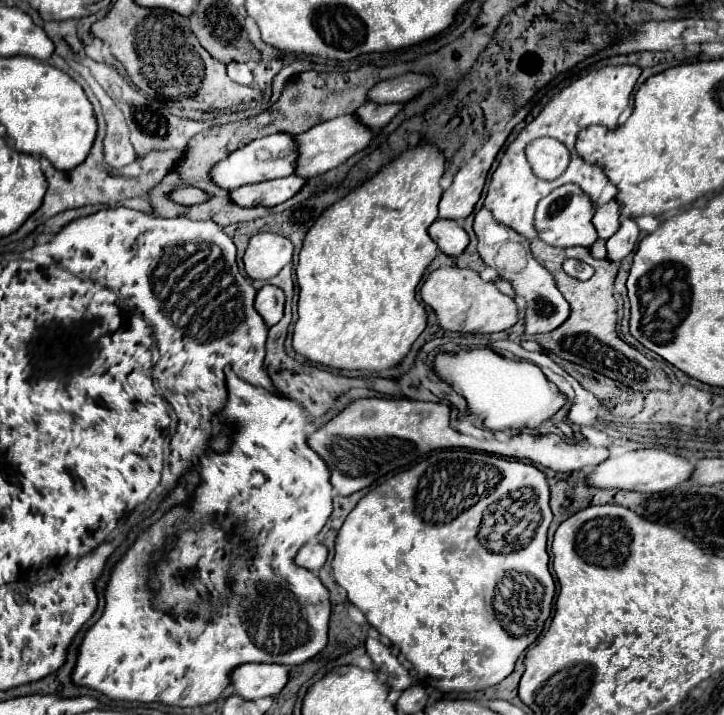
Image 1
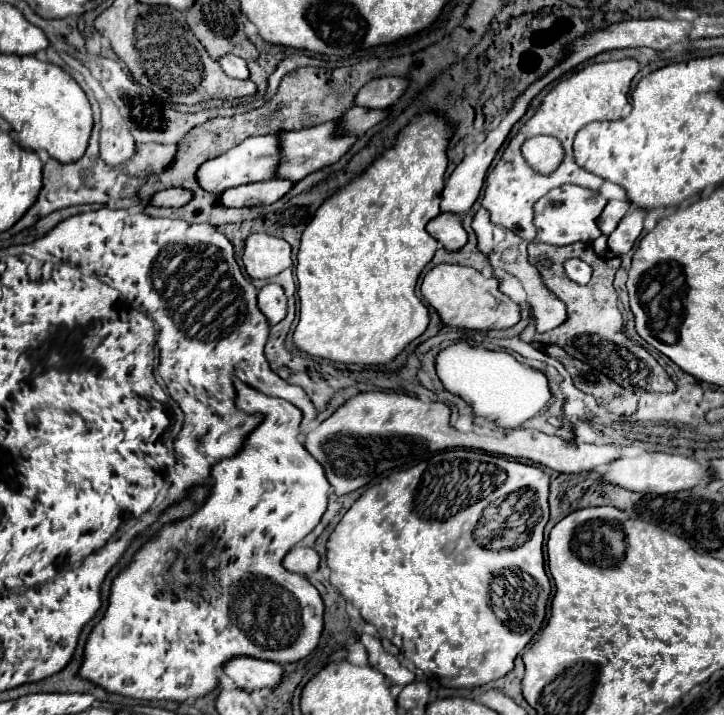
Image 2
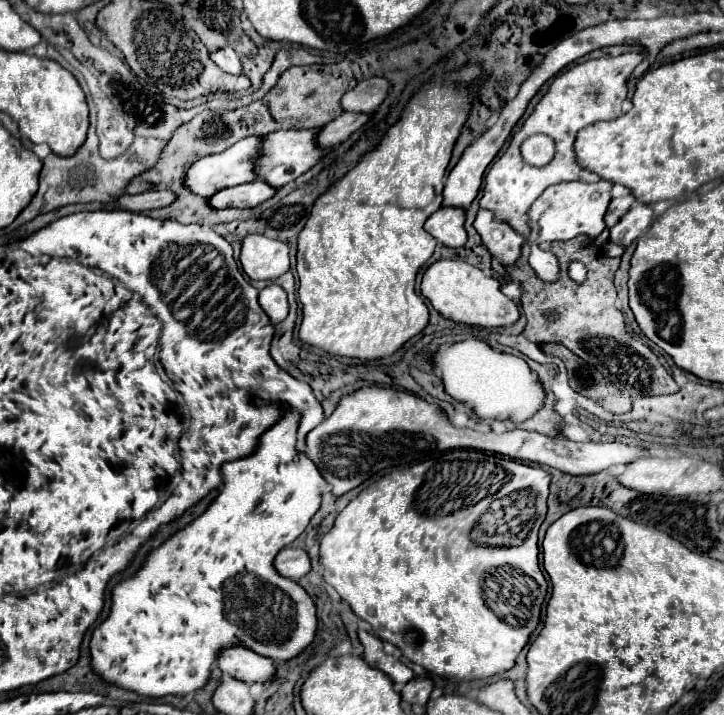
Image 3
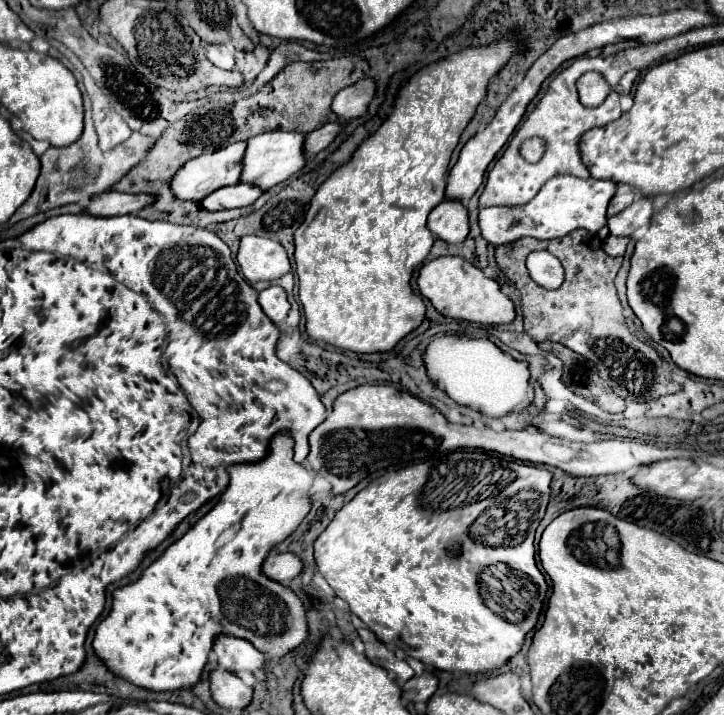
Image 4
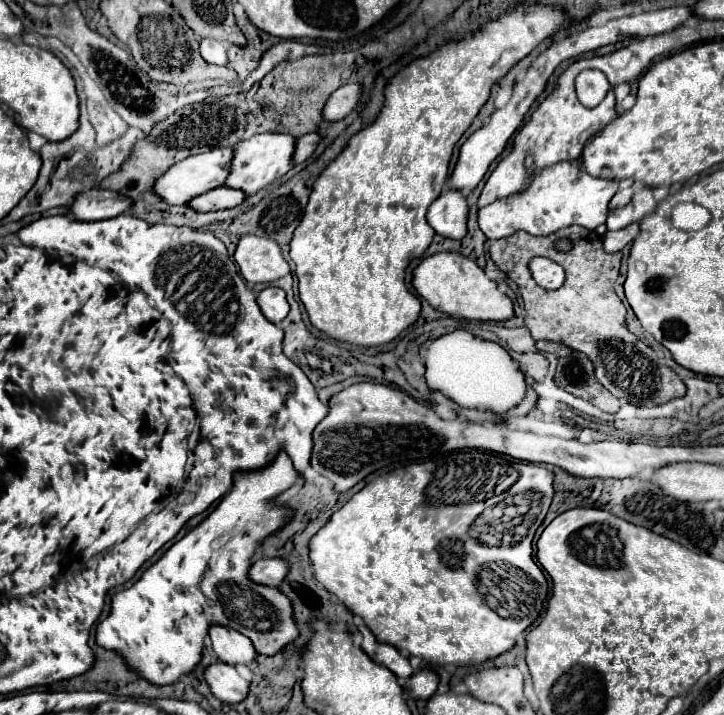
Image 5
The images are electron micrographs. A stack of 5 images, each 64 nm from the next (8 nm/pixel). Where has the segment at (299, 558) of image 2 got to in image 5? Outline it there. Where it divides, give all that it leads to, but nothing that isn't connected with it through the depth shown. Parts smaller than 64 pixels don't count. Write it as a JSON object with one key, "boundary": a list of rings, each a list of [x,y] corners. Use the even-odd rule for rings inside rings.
{"boundary":[[[258,558],[250,570],[248,570],[248,578],[252,578],[252,582],[260,582],[264,586],[274,586],[278,588],[282,584],[282,580],[288,574],[288,562],[278,560],[278,558]]]}

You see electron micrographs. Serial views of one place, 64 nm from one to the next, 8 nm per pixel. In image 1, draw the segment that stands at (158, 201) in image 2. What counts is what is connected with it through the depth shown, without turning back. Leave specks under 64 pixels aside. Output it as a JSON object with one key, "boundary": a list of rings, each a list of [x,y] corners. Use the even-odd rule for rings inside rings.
{"boundary":[[[178,188],[174,192],[168,194],[168,198],[176,204],[182,204],[182,206],[188,206],[188,204],[200,204],[206,200],[206,192],[198,190],[198,188]]]}

